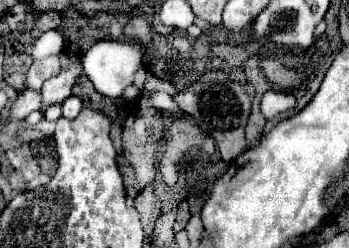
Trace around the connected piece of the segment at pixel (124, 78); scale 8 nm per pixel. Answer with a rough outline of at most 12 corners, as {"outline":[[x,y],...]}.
{"outline":[[99,40],[83,54],[95,90],[121,98],[143,68],[139,42]]}

